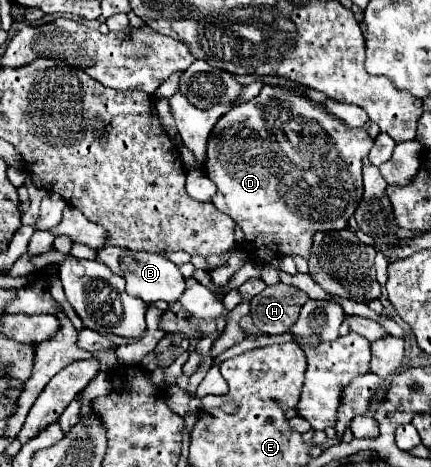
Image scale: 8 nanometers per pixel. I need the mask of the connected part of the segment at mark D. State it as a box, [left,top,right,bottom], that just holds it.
[204,84,374,258]

